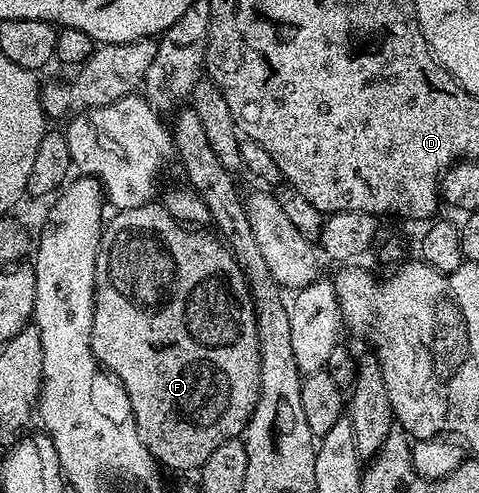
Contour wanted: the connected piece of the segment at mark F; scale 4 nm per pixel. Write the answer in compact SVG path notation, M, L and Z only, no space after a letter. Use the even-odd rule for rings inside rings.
M155 202L144 203L140 207L135 207L130 212L132 223L112 223L109 222L106 227L106 234L100 243L100 256L96 262L96 304L94 305L94 325L92 326L92 351L96 355L96 361L101 367L107 369L118 380L121 387L128 394L128 400L132 406L132 420L136 423L138 429L138 437L142 441L142 445L146 445L146 449L156 458L156 462L161 468L172 471L192 471L203 467L204 463L210 457L210 453L214 453L214 449L218 449L218 445L222 445L222 441L230 441L237 437L243 436L244 429L247 427L250 417L256 408L256 402L260 396L260 342L258 341L258 329L256 328L256 306L252 303L252 293L248 289L248 280L244 277L244 271L236 264L236 258L227 246L215 234L203 235L203 230L193 229L191 226L185 225L180 220L164 208L163 205L157 205Z

